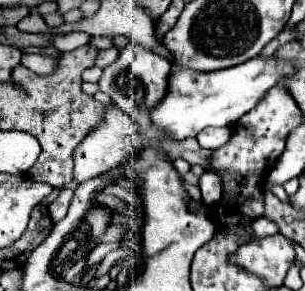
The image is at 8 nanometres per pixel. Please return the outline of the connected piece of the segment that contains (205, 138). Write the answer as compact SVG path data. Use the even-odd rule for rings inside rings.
M224 126L224 128L204 128L204 130L196 136L196 140L198 140L198 144L200 144L202 148L216 150L216 148L228 144L230 136L232 136L232 128L228 128L228 126Z

